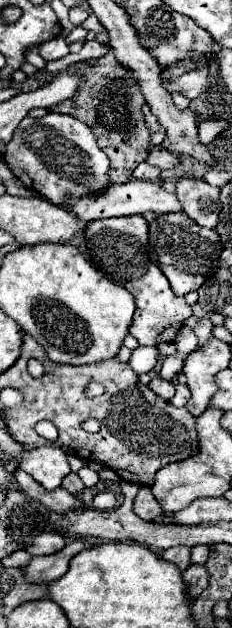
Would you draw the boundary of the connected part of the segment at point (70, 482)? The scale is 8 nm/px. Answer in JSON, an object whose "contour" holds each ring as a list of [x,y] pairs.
{"contour":[[[68,473],[68,475],[62,479],[62,487],[64,487],[66,491],[70,491],[72,495],[78,495],[78,493],[84,489],[84,483],[80,481],[78,473]]]}

